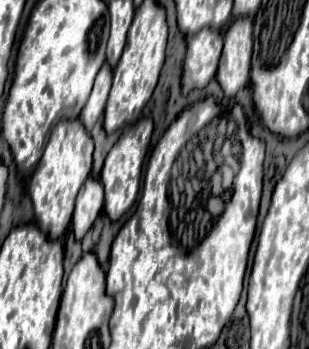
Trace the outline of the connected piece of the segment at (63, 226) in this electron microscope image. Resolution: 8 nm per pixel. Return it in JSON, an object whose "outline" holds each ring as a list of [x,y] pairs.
{"outline":[[[62,119],[50,133],[46,149],[28,183],[36,223],[50,239],[60,239],[68,229],[76,193],[84,185],[92,169],[92,151],[94,151],[92,137],[84,129],[80,119]]]}

